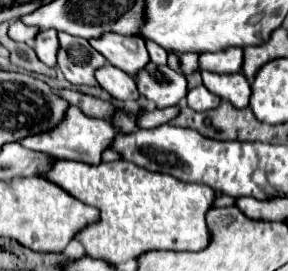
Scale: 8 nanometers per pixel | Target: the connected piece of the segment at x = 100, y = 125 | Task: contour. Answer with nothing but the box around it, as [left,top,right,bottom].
[20,106,122,164]

